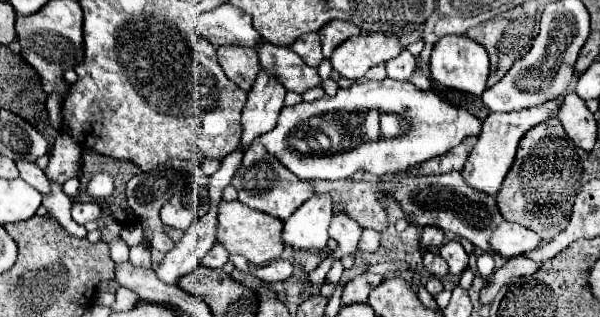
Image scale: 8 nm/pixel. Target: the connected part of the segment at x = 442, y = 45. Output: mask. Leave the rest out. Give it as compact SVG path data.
M445 35L441 37L433 51L431 51L431 63L429 63L429 71L433 81L451 87L451 89L459 89L465 93L473 93L473 95L481 95L485 91L485 83L487 83L487 75L489 75L489 57L483 45L471 41L465 35Z

